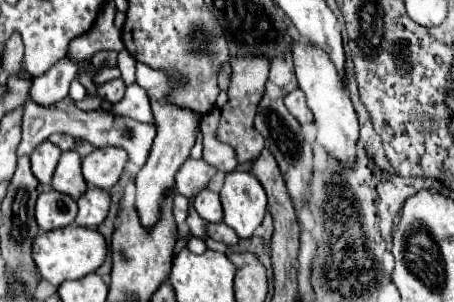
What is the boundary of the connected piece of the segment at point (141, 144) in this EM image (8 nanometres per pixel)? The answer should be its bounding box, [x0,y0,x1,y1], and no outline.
[17,96,155,166]

